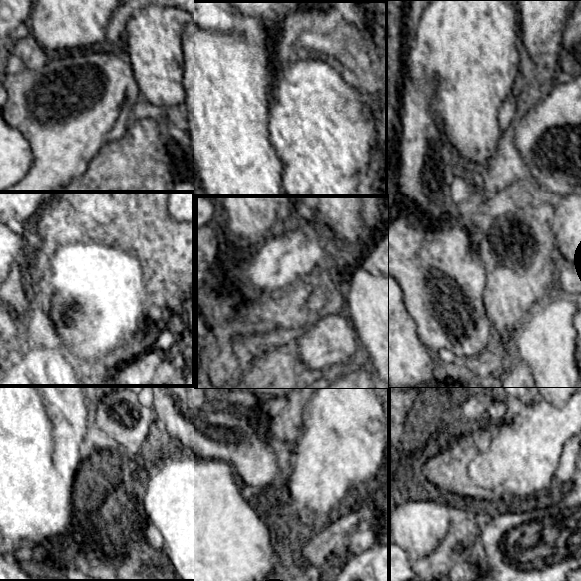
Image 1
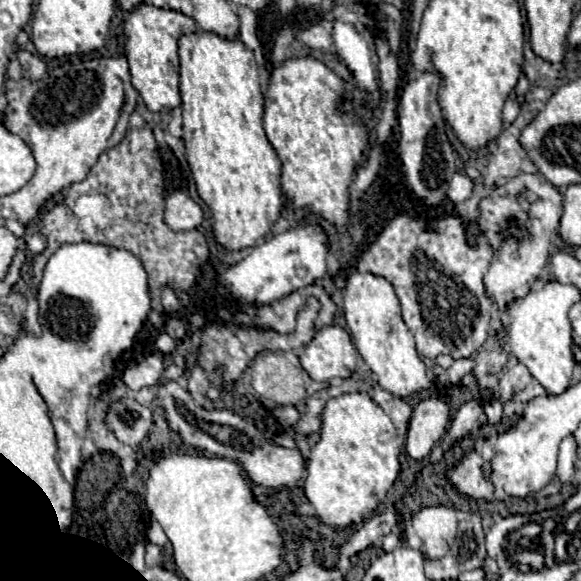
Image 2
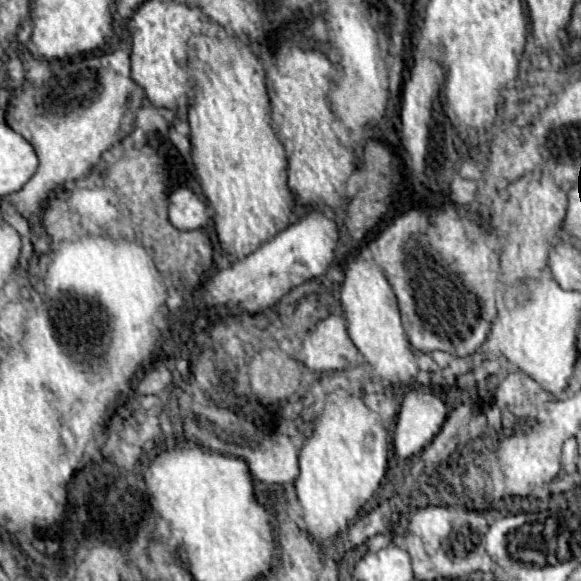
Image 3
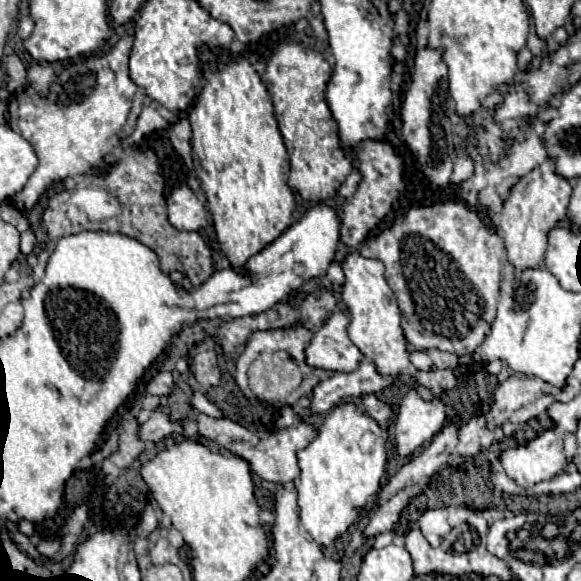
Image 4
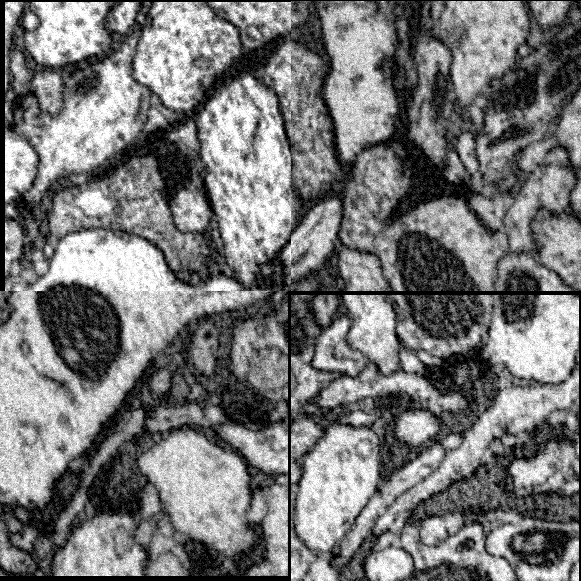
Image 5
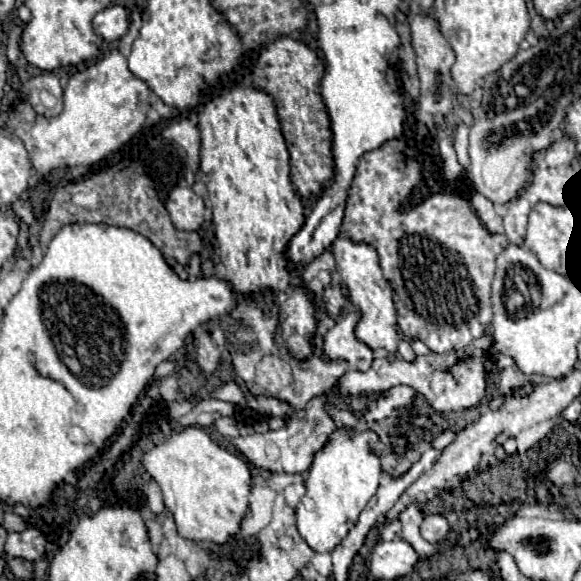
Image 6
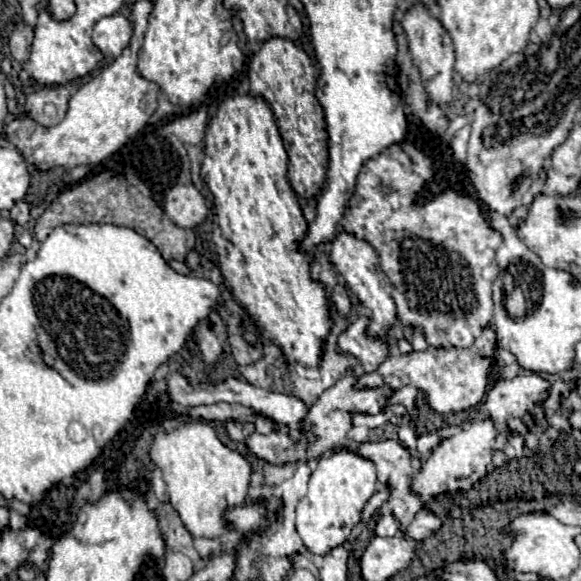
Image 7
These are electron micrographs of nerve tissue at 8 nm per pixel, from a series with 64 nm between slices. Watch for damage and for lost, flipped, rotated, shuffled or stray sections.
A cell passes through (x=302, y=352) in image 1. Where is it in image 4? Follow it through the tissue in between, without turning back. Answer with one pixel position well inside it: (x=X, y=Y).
(x=330, y=350)

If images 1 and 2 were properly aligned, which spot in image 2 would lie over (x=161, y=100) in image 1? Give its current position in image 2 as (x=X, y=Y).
(x=157, y=105)

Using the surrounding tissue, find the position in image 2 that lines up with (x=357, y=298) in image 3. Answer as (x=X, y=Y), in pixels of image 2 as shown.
(x=361, y=306)

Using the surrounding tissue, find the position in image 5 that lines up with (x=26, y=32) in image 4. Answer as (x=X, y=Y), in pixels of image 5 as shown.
(x=30, y=34)

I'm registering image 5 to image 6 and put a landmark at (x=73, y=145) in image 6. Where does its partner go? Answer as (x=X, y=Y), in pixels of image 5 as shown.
(x=77, y=147)

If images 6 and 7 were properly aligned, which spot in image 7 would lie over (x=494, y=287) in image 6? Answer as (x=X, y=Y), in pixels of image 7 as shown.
(x=496, y=287)

